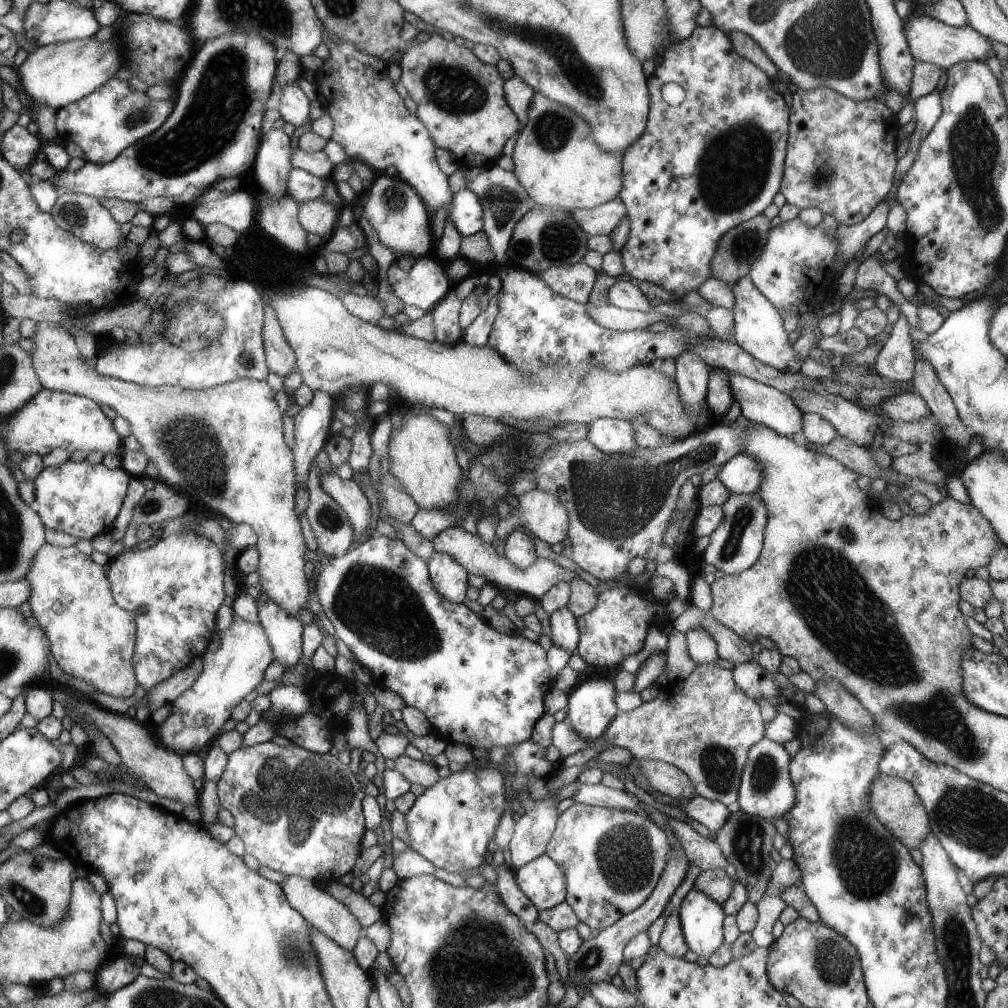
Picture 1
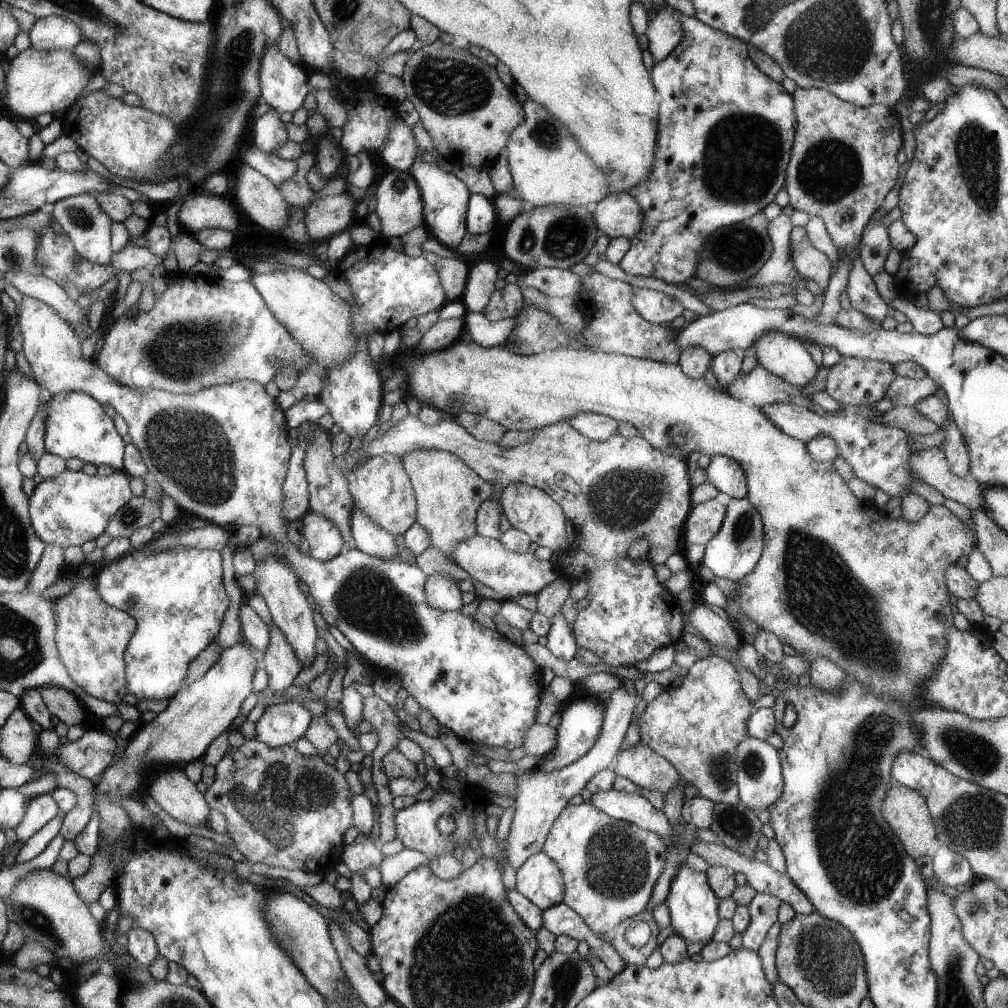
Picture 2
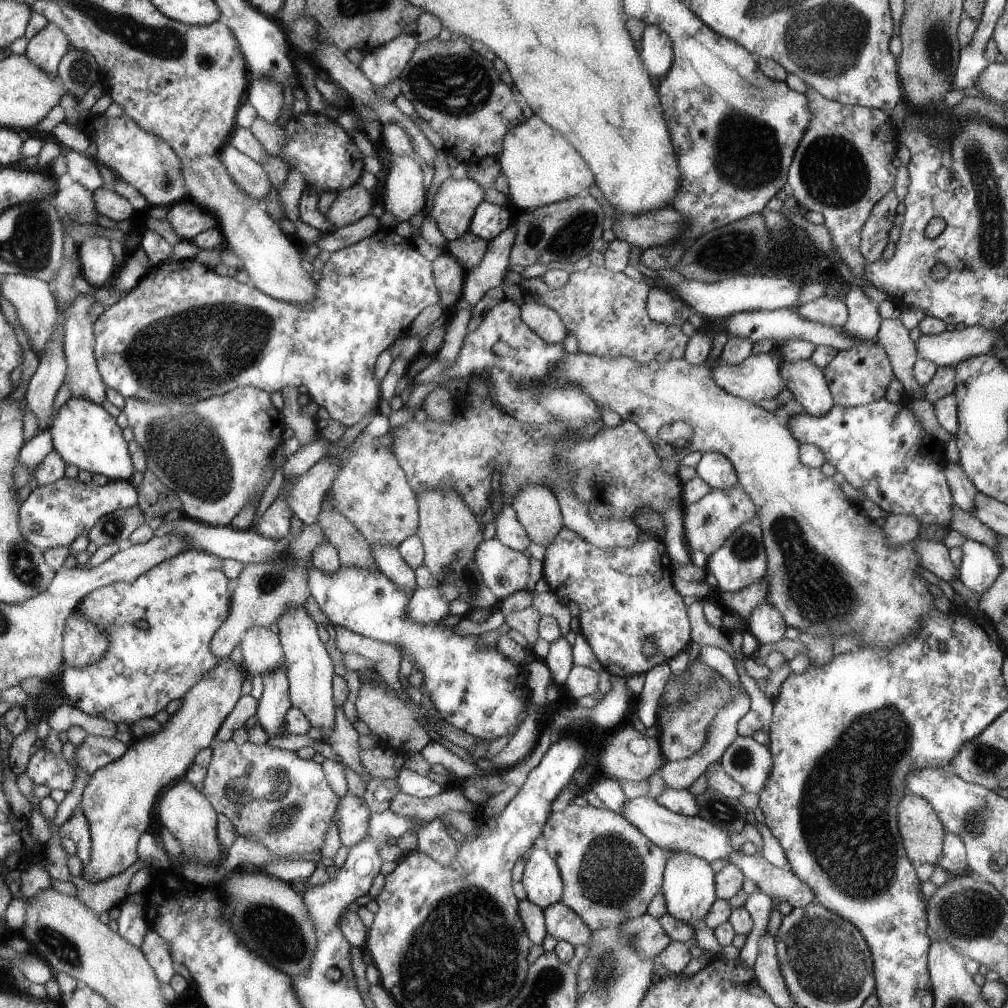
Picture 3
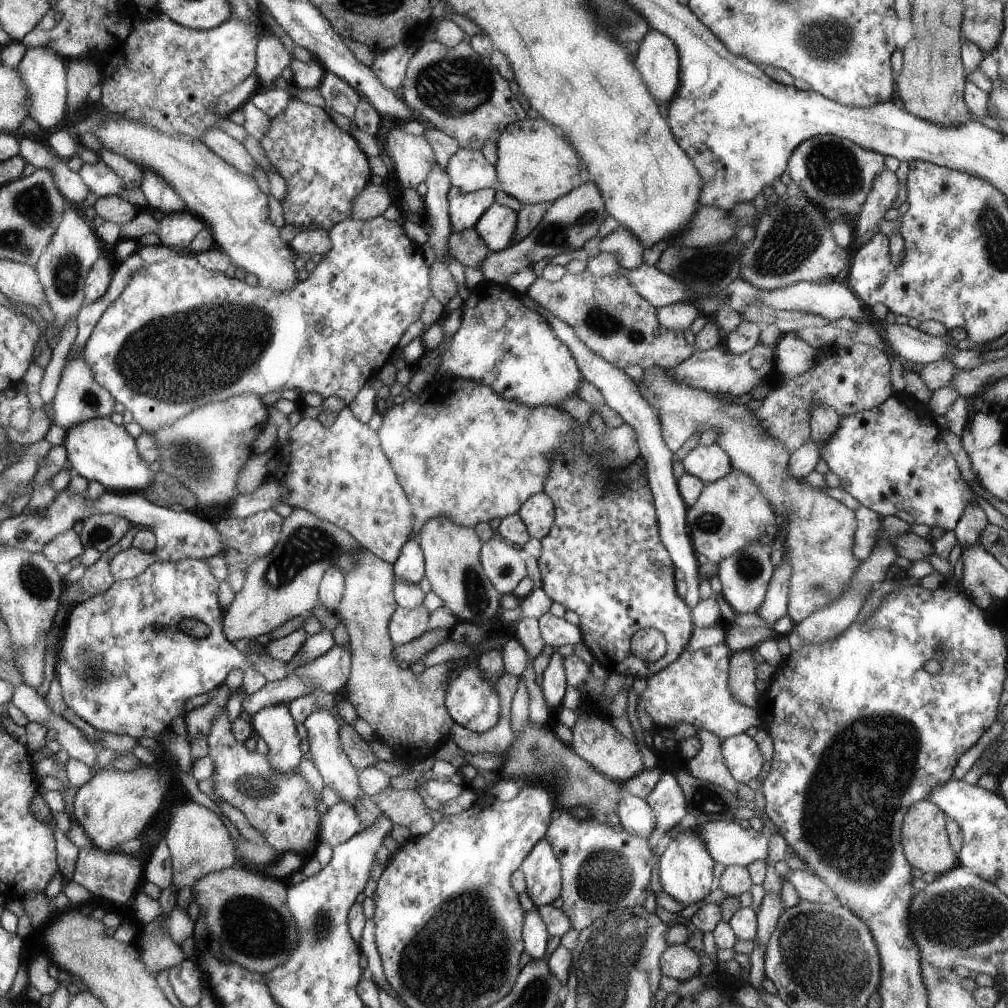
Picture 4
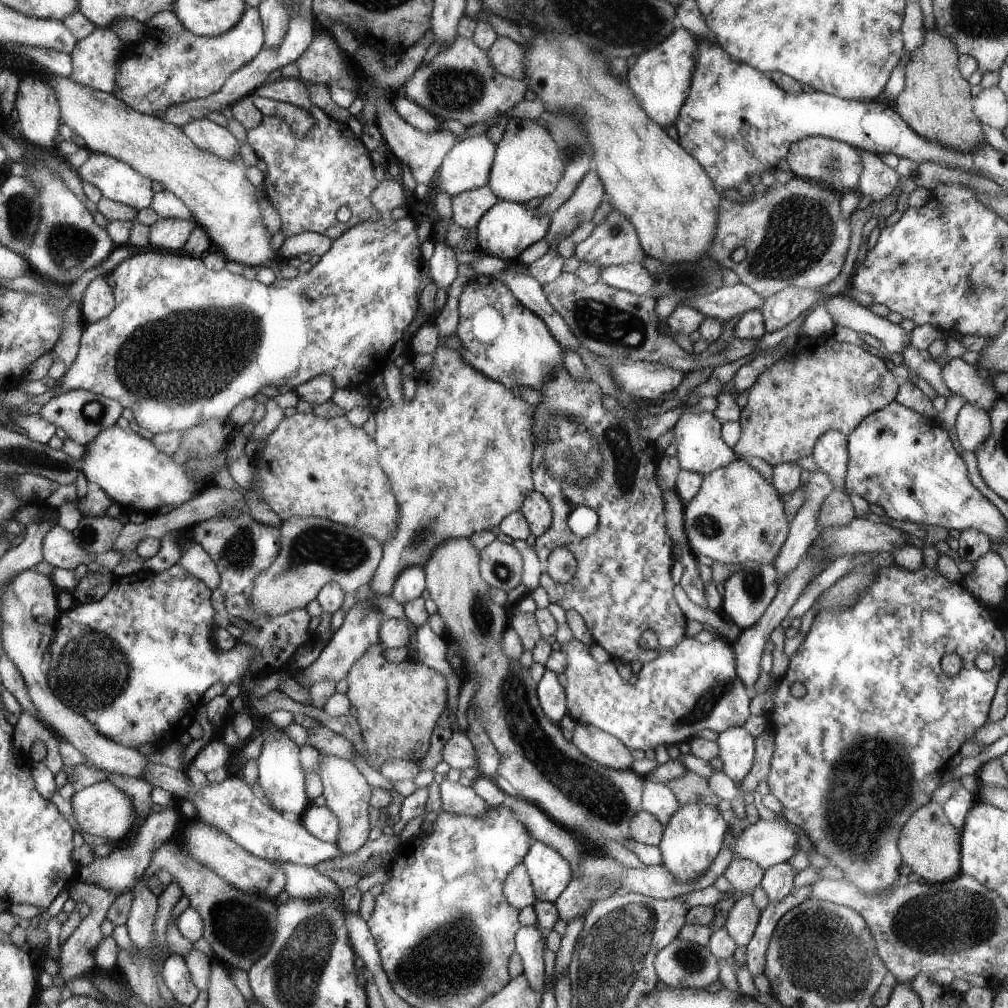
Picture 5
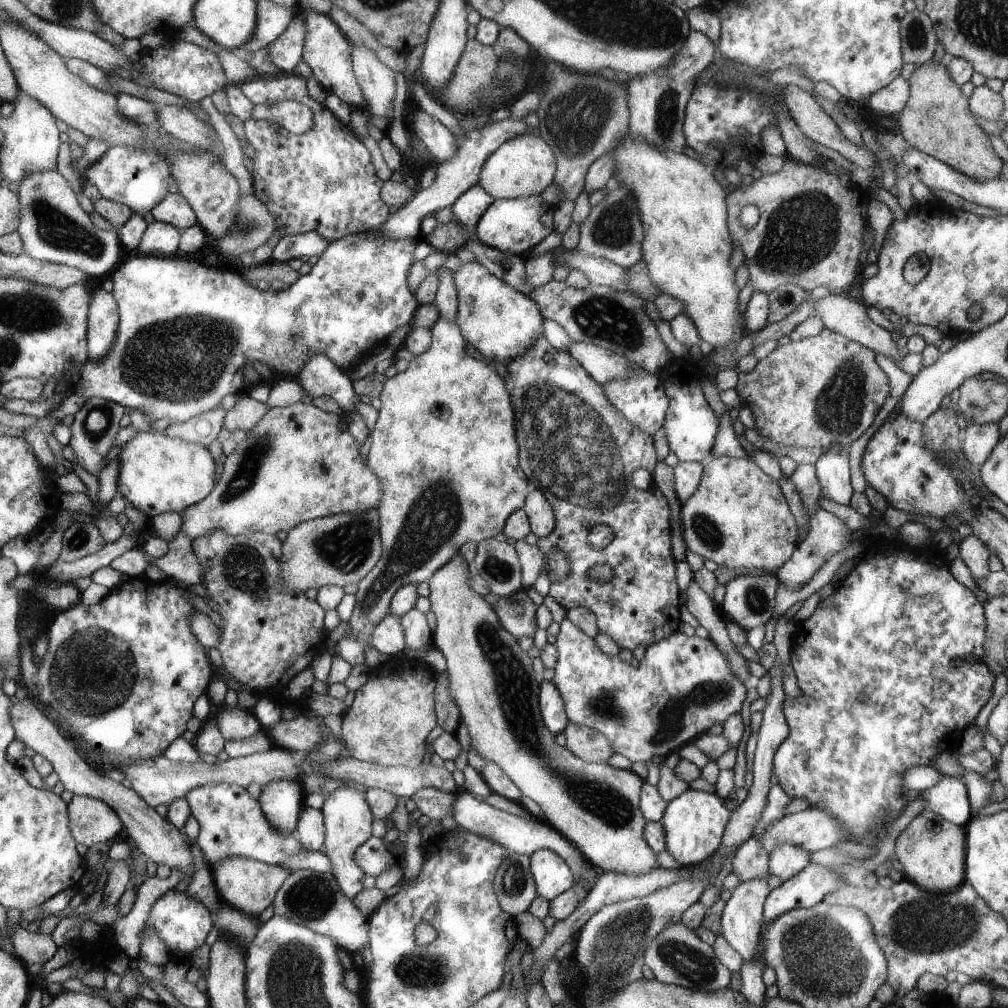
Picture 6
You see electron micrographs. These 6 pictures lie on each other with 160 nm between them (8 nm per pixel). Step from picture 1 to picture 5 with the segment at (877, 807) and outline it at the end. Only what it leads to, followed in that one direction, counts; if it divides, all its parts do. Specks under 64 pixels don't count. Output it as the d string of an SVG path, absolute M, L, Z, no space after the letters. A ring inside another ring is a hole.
M930 801L921 806L901 828L898 839L903 863L920 876L922 882L940 884L957 877L960 872L960 831L950 824L940 803Z

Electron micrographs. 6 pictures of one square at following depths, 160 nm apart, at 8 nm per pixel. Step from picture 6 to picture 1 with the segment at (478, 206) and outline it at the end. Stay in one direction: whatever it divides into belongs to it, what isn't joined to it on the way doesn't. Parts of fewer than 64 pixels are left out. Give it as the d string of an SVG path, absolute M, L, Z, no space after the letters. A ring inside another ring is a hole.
M325 28L322 43L330 50L330 56L316 72L313 84L318 92L318 101L334 120L331 139L342 146L350 159L368 165L372 172L384 172L388 166L394 166L398 171L397 178L417 190L421 200L429 205L430 212L438 209L447 212L444 236L436 242L434 255L446 263L458 257L463 237L450 222L455 193L450 190L449 176L438 167L435 158L437 146L424 122L404 106L402 96L396 92L386 70L387 62L362 52L350 42L330 36Z

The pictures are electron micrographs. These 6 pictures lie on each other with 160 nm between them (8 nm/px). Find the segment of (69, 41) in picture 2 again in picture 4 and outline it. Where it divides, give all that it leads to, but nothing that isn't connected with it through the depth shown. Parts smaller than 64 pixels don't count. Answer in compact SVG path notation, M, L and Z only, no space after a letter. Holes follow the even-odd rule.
M40 45L27 49L17 66L21 76L24 77L26 88L29 89L29 116L36 120L42 129L52 130L64 122L65 100L67 99L65 63L66 60L54 49Z

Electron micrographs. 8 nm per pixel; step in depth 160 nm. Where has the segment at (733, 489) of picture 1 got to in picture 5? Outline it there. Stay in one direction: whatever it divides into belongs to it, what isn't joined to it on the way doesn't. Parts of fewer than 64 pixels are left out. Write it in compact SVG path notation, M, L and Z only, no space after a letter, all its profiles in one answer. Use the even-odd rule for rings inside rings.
M692 412L680 416L673 426L674 440L677 444L677 454L680 466L687 471L709 475L712 471L725 467L737 459L737 453L722 439L720 429L722 423L711 412Z

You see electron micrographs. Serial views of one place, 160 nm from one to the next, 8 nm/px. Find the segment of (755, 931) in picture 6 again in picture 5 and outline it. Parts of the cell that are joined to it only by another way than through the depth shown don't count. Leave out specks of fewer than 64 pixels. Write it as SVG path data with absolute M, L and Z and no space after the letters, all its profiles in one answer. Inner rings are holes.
M752 894L736 901L729 912L724 928L730 933L737 946L746 946L755 933L761 912L752 901Z

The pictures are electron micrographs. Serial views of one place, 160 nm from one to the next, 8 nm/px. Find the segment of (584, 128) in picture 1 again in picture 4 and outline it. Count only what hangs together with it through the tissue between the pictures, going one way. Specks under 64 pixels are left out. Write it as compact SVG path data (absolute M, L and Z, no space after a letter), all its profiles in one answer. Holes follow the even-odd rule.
M527 118L510 123L495 143L498 160L494 166L499 186L494 190L505 192L523 205L553 203L573 190L572 178L580 172L581 158L547 120Z

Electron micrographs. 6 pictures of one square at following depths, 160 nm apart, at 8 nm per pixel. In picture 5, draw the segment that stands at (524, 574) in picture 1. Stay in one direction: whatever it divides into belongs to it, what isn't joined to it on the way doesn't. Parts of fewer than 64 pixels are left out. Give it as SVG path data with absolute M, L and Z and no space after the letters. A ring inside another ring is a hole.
M500 537L481 550L481 575L492 589L507 593L520 584L522 555L512 542L500 542Z

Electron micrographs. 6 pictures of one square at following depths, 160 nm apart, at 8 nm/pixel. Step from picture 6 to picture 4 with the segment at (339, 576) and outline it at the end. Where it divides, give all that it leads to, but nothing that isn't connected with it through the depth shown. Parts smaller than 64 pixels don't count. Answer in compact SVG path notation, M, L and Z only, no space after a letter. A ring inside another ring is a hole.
M294 508L292 513L281 524L281 536L273 551L256 560L247 570L244 587L242 587L228 606L225 614L225 636L232 644L242 639L256 639L262 634L288 622L294 616L305 616L319 604L320 584L326 570L330 567L341 568L346 574L357 567L357 556L361 554L361 544L354 537L338 525L322 520L313 512L306 509Z

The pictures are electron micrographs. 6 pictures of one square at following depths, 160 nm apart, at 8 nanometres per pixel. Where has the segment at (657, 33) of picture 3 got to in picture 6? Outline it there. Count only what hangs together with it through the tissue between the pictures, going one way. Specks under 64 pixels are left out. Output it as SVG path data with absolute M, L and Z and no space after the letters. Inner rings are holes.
M689 31L684 47L676 56L676 63L665 71L654 71L646 75L636 75L628 81L627 103L629 106L629 130L631 137L640 137L663 151L684 153L686 136L684 133L685 111L692 98L697 76L704 68L713 64L716 45L712 38L698 31Z

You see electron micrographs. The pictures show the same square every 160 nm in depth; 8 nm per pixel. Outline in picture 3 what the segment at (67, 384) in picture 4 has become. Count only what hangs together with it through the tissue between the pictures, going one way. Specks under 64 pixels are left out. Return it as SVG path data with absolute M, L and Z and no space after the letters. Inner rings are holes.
M82 293L63 310L65 327L63 351L67 362L65 378L68 379L72 397L85 398L96 404L102 404L106 400L106 385L98 372L93 347L95 334L90 311L94 303L94 297Z

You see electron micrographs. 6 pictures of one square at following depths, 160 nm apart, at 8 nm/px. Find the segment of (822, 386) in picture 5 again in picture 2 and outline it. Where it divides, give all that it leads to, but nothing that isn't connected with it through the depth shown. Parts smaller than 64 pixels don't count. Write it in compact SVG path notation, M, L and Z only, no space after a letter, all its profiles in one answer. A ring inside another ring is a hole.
M842 357L834 364L826 374L825 391L842 405L876 405L883 400L888 392L892 380L896 378L894 365L888 362L879 362L874 360L863 360L855 357Z

